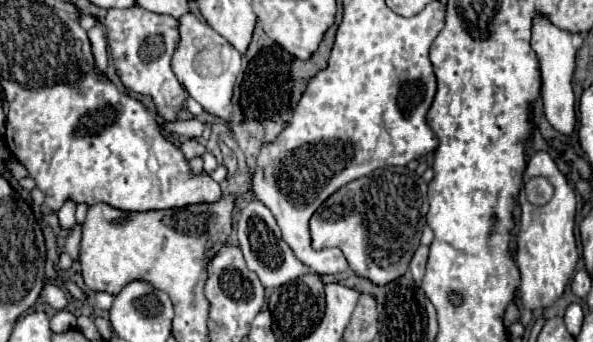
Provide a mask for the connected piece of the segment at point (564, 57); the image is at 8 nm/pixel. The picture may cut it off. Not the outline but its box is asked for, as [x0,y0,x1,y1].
[531,16,575,136]

